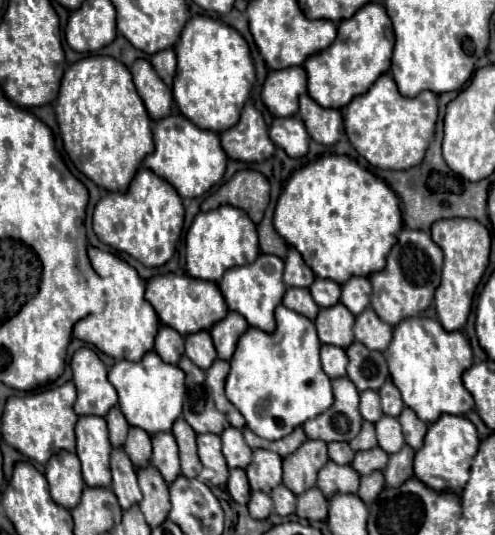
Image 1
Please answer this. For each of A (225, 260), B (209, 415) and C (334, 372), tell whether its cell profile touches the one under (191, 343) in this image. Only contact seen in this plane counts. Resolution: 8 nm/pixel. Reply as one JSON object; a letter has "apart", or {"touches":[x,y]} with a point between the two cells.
{"A":"apart","B":{"touches":[194,363]},"C":"apart"}

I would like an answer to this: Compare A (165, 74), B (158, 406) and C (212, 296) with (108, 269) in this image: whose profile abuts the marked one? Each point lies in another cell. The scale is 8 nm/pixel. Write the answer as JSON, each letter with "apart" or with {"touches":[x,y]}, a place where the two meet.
{"A":"apart","B":{"touches":[135,361]},"C":{"touches":[150,304]}}

